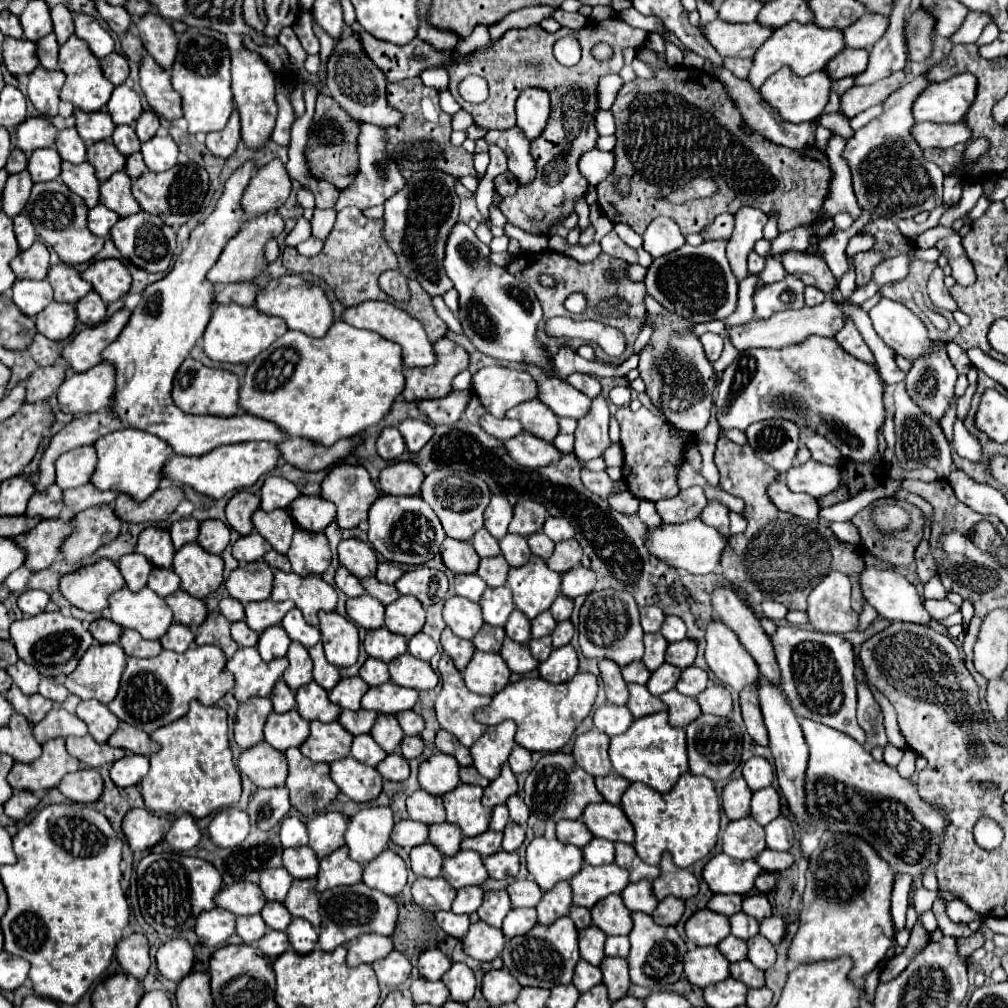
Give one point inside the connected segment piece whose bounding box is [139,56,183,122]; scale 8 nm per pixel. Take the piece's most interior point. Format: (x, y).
(156, 83)

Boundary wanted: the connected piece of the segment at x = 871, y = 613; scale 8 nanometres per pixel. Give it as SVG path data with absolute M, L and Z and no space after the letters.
M865 602L863 612L859 614L859 626L857 626L857 630L859 630L859 632L867 630L867 626L875 622L875 618L877 618L877 610L875 610L875 608L873 608L869 602Z

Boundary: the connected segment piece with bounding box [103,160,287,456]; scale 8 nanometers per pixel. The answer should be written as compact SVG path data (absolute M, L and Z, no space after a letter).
M253 160L237 168L225 182L225 190L215 210L201 222L189 236L189 248L185 248L177 258L173 270L149 288L143 290L141 304L133 310L131 320L119 334L119 338L105 348L103 360L115 364L117 368L117 392L115 404L111 406L129 428L139 428L151 432L165 440L175 454L183 456L203 456L223 444L239 444L249 440L265 440L281 444L285 432L269 420L261 420L249 412L239 412L235 416L193 416L185 414L171 398L171 384L177 368L189 356L191 348L203 336L207 322L215 304L215 284L207 280L207 272L217 262L225 244L241 230L245 212L241 206L243 192L253 178L257 166Z

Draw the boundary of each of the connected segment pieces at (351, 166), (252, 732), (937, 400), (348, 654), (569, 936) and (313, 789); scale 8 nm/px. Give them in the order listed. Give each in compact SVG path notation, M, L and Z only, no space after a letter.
M319 94L317 106L315 106L315 116L313 116L313 122L309 128L309 142L305 146L305 156L309 160L311 174L317 180L325 180L339 190L347 188L359 172L359 154L357 154L359 132L361 132L361 128L359 128L357 120L353 120L331 96Z
M249 698L247 702L239 704L237 716L235 716L235 742L241 748L255 746L263 740L263 726L267 716L273 712L273 704L269 698Z
M935 342L935 344L937 344L937 350L925 354L925 358L919 358L911 366L911 370L907 372L907 378L905 378L905 386L907 386L907 392L913 398L913 402L923 410L923 414L927 414L935 424L939 424L955 398L957 370L953 368L953 364L945 352L945 344L943 342Z
M323 610L319 612L319 620L321 620L319 626L321 642L325 646L327 660L337 668L353 666L359 656L359 636L355 624L349 618L339 616L337 612L323 612Z
M563 916L559 920L555 920L553 924L549 926L543 926L543 924L537 924L529 930L529 934L525 936L515 936L515 938L509 938L505 942L505 948L501 952L501 958L503 958L503 964L505 964L505 970L511 972L511 976L519 976L521 980L521 986L539 986L539 988L553 988L557 984L569 984L571 982L571 976L573 976L573 968L575 964L579 962L579 946L577 946L577 928L573 924L573 920L569 916Z
M289 748L285 756L289 762L287 788L291 804L305 816L315 816L315 812L325 810L339 792L329 776L329 764L313 764L299 748Z

